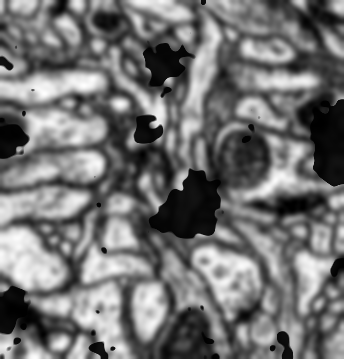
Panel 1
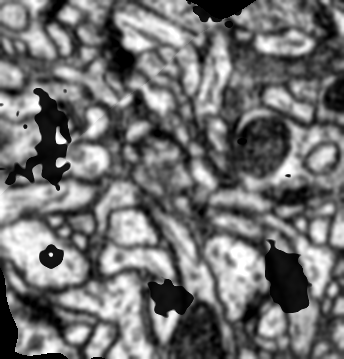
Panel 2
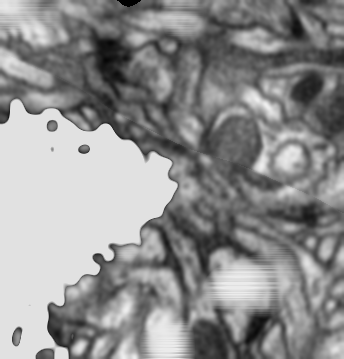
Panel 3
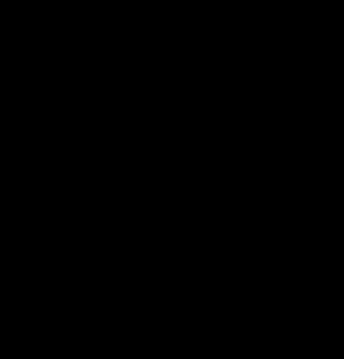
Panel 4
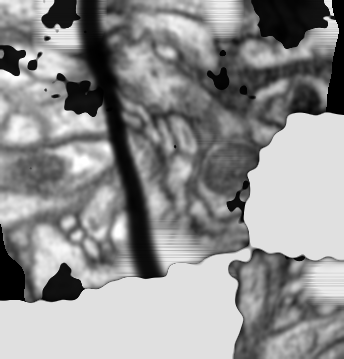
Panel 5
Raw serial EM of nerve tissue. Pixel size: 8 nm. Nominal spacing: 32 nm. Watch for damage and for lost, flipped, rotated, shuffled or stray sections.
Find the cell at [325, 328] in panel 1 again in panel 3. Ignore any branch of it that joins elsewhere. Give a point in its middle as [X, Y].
[340, 317]

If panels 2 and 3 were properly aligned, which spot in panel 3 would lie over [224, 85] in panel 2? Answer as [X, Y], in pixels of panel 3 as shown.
[197, 83]

